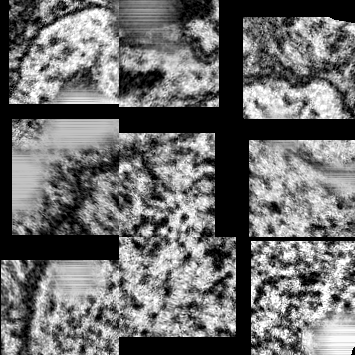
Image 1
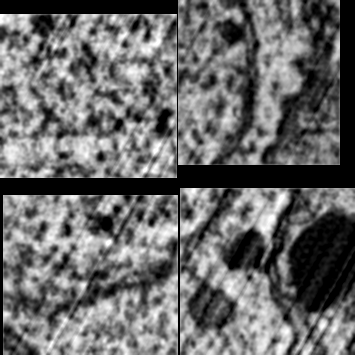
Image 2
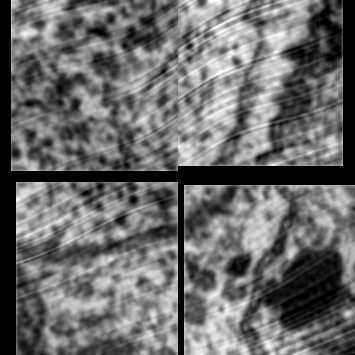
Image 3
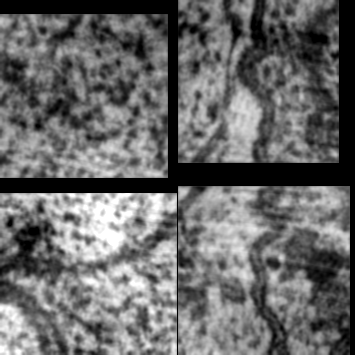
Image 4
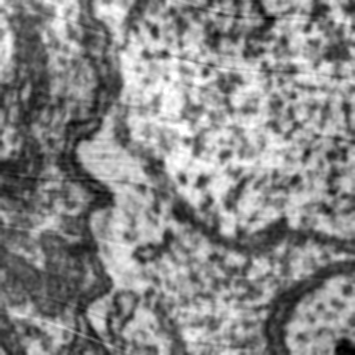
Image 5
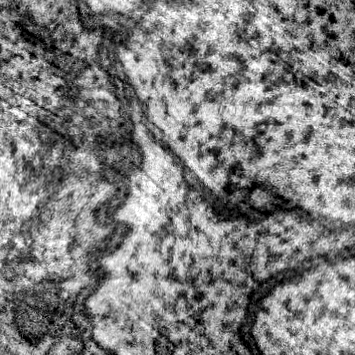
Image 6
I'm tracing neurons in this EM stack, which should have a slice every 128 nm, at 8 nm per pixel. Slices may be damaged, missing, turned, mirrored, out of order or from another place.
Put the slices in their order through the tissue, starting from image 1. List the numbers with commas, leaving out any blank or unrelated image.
1, 2, 3, 4, 5, 6

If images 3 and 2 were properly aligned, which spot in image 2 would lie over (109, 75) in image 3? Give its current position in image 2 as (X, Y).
(78, 103)

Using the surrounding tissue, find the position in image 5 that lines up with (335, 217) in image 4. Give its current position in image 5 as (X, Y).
(16, 214)

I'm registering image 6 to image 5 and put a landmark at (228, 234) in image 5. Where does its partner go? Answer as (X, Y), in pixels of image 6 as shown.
(232, 222)

